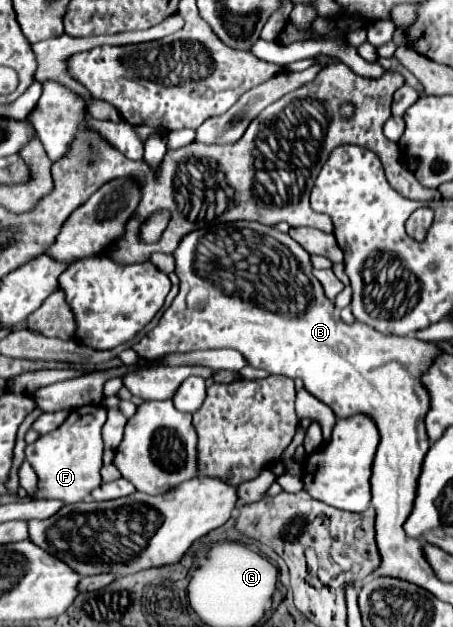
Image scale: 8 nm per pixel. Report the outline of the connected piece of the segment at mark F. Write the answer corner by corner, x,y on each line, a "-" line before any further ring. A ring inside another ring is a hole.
83,405
73,409
61,427
41,435
33,445
27,445
25,457
37,473
37,491
33,499
59,499
63,503
79,503
85,501
93,489
101,485
101,427
105,421
107,409
103,405

